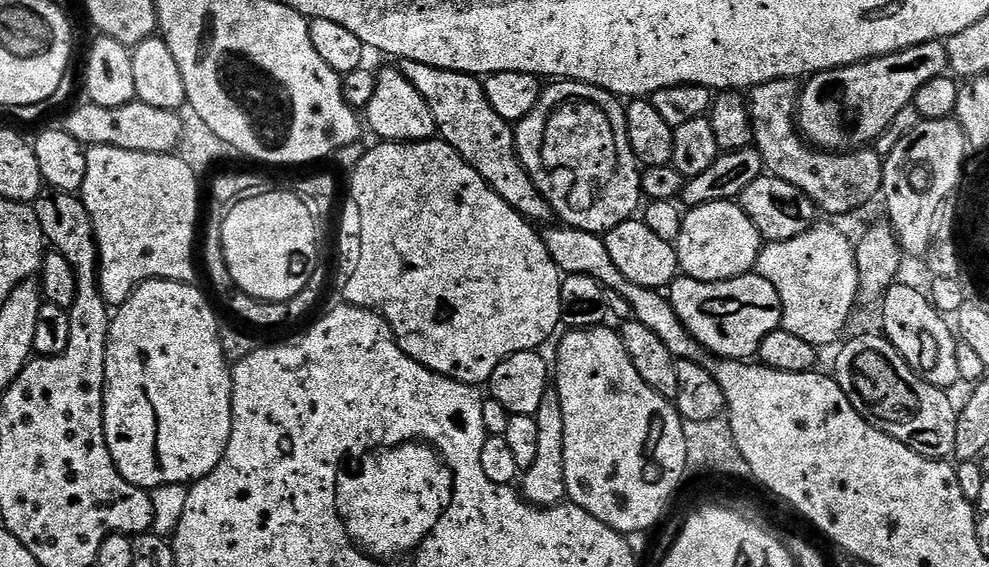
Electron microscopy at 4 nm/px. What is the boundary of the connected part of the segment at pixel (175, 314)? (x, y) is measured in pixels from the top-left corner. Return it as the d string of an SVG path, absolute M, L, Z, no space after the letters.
M148 280L139 284L132 291L132 296L125 304L115 309L108 325L108 345L106 346L106 374L104 375L104 437L106 446L110 450L110 458L126 478L134 486L145 490L164 487L167 484L191 485L210 474L224 457L226 446L230 442L232 433L232 368L224 357L222 342L220 341L221 321L216 320L216 312L212 304L196 289L195 283L184 284L180 280Z

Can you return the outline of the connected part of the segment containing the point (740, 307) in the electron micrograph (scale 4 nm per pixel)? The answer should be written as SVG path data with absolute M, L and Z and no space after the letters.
M758 274L713 284L677 278L670 285L670 299L689 334L711 355L726 360L747 361L755 357L766 334L775 332L784 322L778 290Z

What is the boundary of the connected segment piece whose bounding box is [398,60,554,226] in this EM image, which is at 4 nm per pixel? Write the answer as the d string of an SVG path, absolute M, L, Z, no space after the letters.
M413 60L399 61L398 67L426 98L436 123L439 139L444 140L488 183L513 210L536 226L544 226L553 219L550 202L536 189L530 174L516 153L516 134L513 125L490 106L484 85L475 76L464 72L442 70Z

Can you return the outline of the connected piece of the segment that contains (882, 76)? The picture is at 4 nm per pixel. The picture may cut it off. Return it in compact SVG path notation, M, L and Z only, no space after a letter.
M931 40L925 44L919 44L913 48L907 48L901 52L895 52L889 56L879 56L873 60L863 60L861 64L851 64L845 68L835 68L829 72L817 72L815 76L807 81L808 85L803 85L800 93L800 106L798 109L798 131L805 140L814 148L823 148L826 152L854 152L857 150L867 149L869 146L875 145L883 132L894 122L894 118L898 118L898 114L902 114L902 110L906 110L915 101L918 90L922 90L922 86L926 86L926 82L930 82L930 78L938 78L945 75L949 71L948 55L946 54L946 43Z

